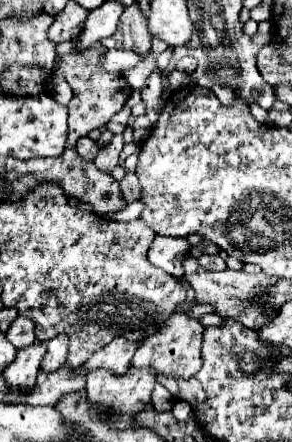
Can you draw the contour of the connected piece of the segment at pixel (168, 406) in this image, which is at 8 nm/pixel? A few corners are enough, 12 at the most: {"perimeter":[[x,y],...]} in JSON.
{"perimeter":[[156,382],[151,403],[156,412],[172,410],[172,395]]}

